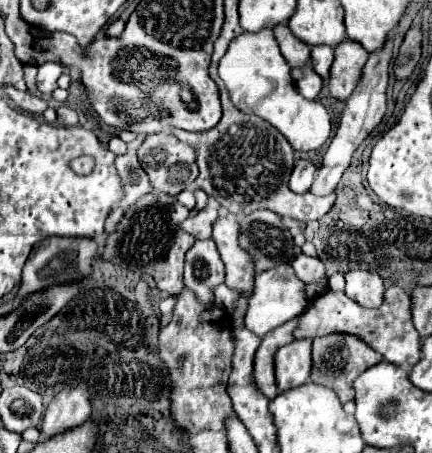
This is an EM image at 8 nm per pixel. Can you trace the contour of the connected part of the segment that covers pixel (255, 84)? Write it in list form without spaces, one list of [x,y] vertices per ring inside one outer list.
[[[261,29],[257,33],[245,31],[235,37],[219,61],[219,77],[227,85],[231,101],[239,111],[269,121],[285,135],[295,151],[315,151],[329,139],[331,117],[327,109],[319,101],[305,99],[297,93],[291,67],[281,57],[271,29]]]

